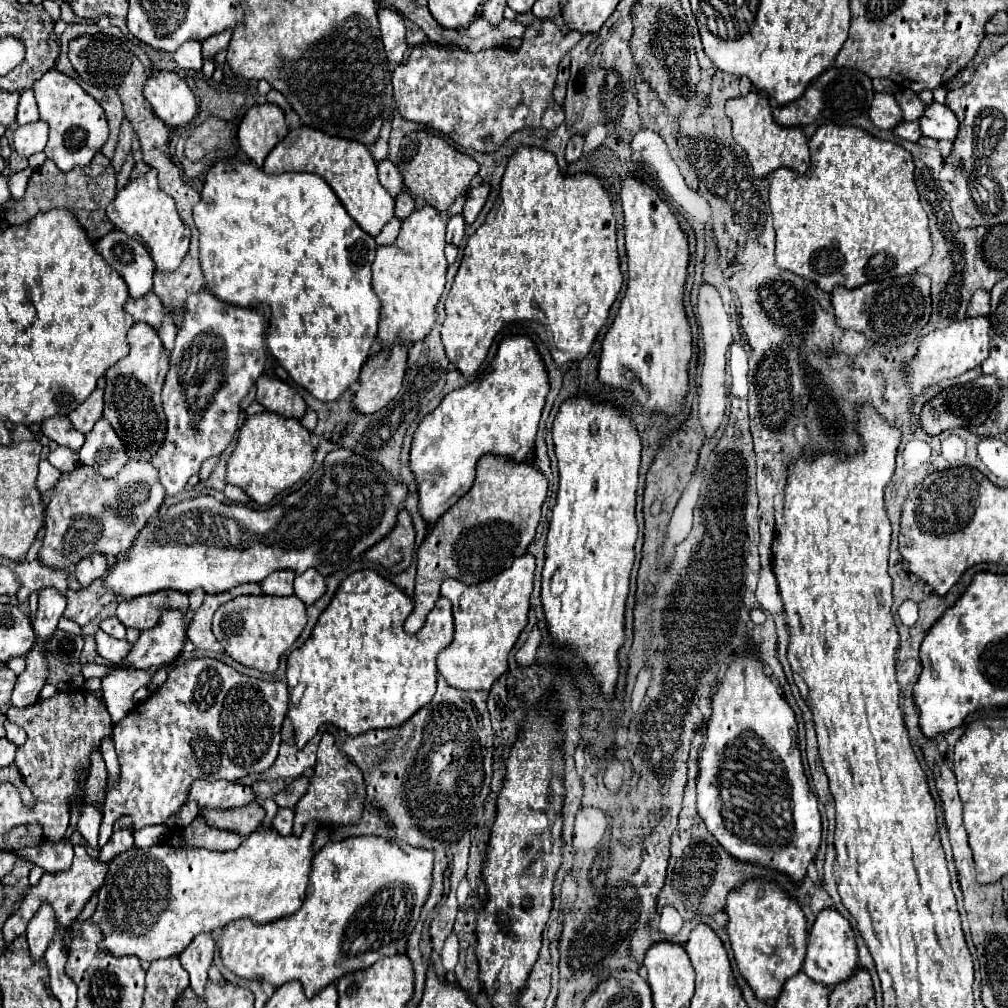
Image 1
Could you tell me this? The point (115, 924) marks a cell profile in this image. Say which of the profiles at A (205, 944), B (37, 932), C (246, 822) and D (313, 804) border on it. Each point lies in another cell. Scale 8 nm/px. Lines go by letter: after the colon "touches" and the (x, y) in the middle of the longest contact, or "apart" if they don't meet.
A: touches (192, 941)
B: apart
C: touches (251, 833)
D: touches (306, 825)

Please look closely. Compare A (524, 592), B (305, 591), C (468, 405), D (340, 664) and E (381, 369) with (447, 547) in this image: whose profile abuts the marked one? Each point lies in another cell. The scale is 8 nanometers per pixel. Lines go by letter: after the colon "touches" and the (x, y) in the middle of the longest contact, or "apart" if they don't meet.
A: touches (479, 581)
B: apart
C: touches (475, 478)
D: touches (412, 612)
E: apart

